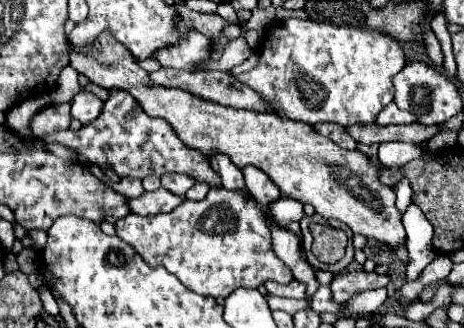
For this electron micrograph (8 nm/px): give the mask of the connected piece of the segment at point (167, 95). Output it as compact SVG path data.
M102 35L92 47L74 49L70 53L70 65L104 89L116 87L128 91L150 117L166 119L188 147L204 155L210 151L228 153L236 167L258 167L274 181L282 195L310 203L324 219L336 219L348 225L352 233L386 243L394 251L406 241L402 215L396 207L396 189L380 181L384 165L372 163L358 149L342 149L332 139L316 133L312 125L300 121L280 119L274 113L232 109L180 89L154 85L146 79L148 73L110 35Z

